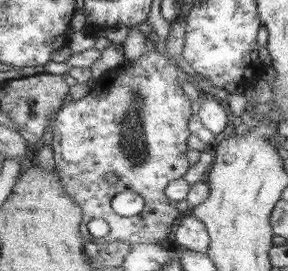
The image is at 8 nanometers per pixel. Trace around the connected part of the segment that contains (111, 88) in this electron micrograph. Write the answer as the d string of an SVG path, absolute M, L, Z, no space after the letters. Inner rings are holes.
M148 36L148 51L141 59L108 72L98 81L98 85L81 100L68 101L56 114L53 126L52 147L55 152L57 170L66 186L66 191L75 202L82 206L84 224L95 218L102 218L109 224L107 236L101 239L93 238L85 233L85 238L91 239L97 245L122 240L130 246L133 244L172 244L173 229L177 219L183 215L166 193L171 181L182 179L190 172L191 161L187 156L189 146L187 138L193 133L190 129L191 99L184 91L183 84L191 80L191 76L177 66L160 46L155 37ZM114 172L120 176L119 185L107 184L105 176ZM131 189L146 200L145 208L137 216L121 216L112 207L112 200L124 190Z

